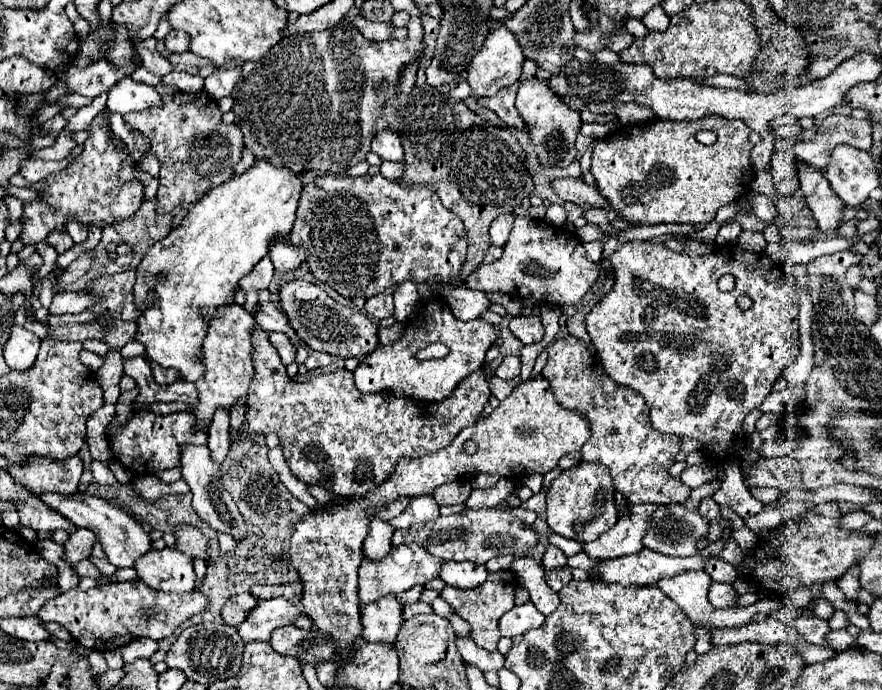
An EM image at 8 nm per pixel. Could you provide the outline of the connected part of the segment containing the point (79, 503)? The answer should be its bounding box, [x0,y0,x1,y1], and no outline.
[41,494,151,568]

